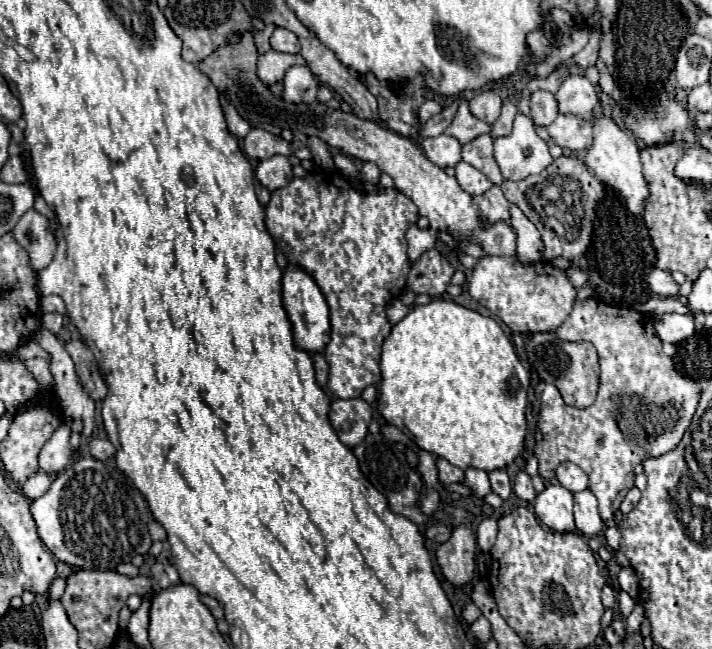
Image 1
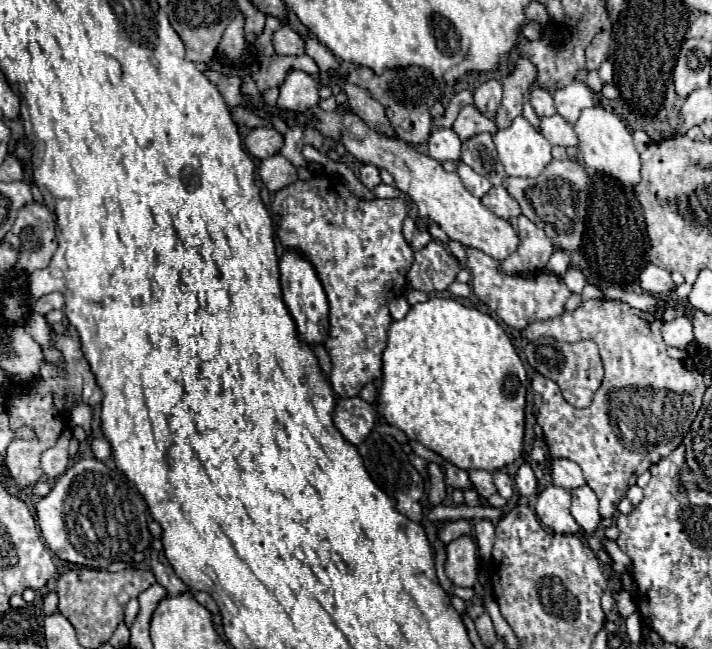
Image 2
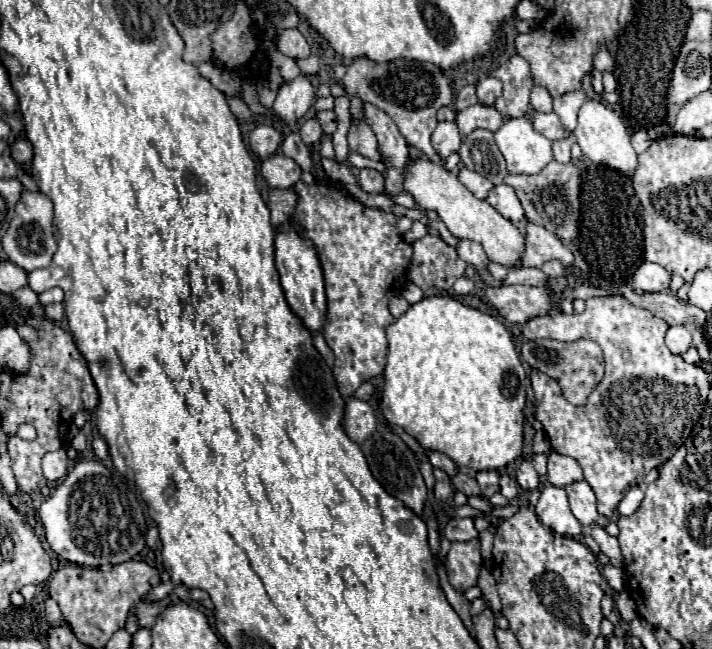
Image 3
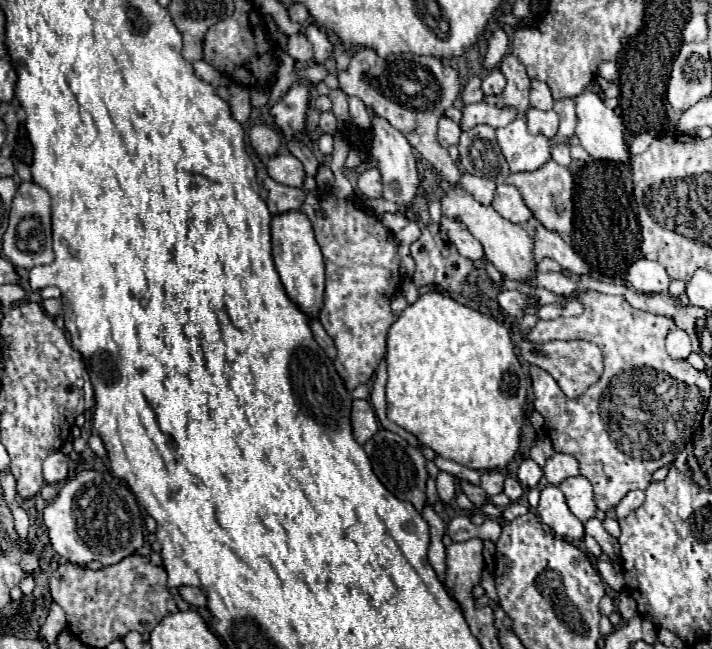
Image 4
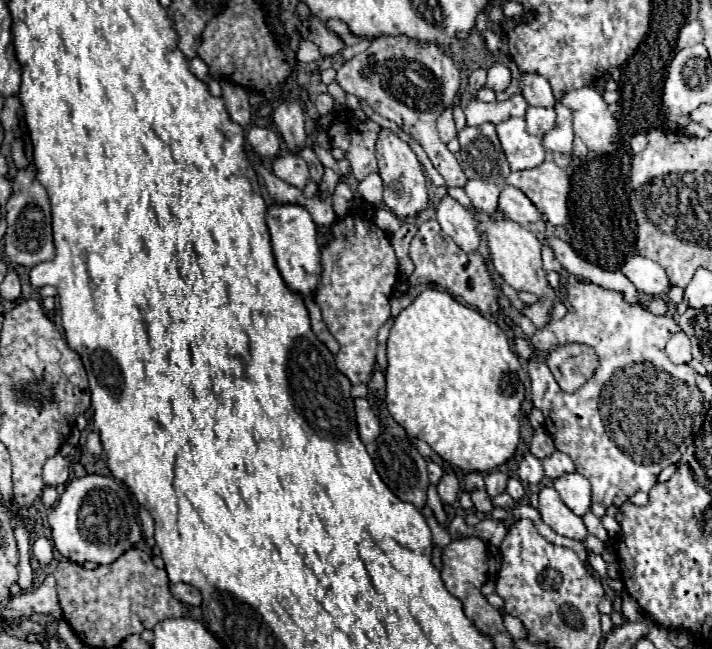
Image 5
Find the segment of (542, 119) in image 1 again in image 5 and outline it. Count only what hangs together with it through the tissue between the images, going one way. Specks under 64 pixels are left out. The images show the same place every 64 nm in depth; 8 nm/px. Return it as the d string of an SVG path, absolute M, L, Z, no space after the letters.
M522 72L520 76L520 88L522 88L522 96L528 100L530 106L554 106L556 98L552 94L552 88L548 84L548 80L536 72Z

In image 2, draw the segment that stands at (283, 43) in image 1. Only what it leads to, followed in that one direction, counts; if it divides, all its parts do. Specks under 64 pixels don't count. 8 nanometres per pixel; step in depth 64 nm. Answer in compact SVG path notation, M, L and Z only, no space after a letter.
M282 26L274 36L272 36L272 44L276 48L276 54L280 56L302 56L306 54L306 46L304 40L300 38L300 34L290 28L290 26Z

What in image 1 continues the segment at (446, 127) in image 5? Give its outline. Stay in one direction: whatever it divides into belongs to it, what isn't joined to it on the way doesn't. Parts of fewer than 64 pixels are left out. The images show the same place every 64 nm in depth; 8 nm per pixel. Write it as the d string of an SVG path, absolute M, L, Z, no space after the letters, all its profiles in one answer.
M440 134L436 138L424 138L422 150L440 168L456 166L462 160L460 158L460 142L448 134Z

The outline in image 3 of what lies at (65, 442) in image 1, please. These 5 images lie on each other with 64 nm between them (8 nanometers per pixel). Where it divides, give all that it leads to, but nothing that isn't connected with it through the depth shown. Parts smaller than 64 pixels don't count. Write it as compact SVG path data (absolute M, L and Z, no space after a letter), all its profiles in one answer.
M60 448L56 452L48 452L42 458L42 470L44 470L44 478L48 482L62 480L68 474L68 456L66 456L66 450Z

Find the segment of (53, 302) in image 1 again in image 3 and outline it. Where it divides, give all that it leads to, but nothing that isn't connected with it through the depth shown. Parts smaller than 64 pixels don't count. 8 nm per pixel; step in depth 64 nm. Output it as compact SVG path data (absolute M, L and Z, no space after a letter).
M50 288L50 290L42 292L42 294L38 296L38 300L40 300L42 306L46 306L48 302L62 302L62 300L64 300L64 292L62 292L60 288Z

